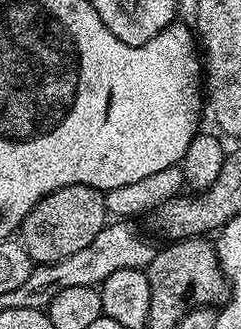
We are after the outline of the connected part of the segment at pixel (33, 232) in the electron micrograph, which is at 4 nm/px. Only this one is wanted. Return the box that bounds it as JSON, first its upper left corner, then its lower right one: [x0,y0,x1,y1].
[18,184,109,264]

